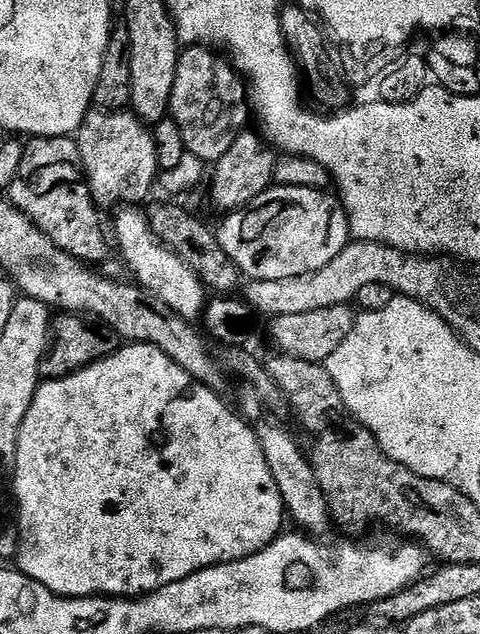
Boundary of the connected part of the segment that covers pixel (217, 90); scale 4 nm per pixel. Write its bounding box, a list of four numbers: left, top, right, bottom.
[168,45,252,165]

